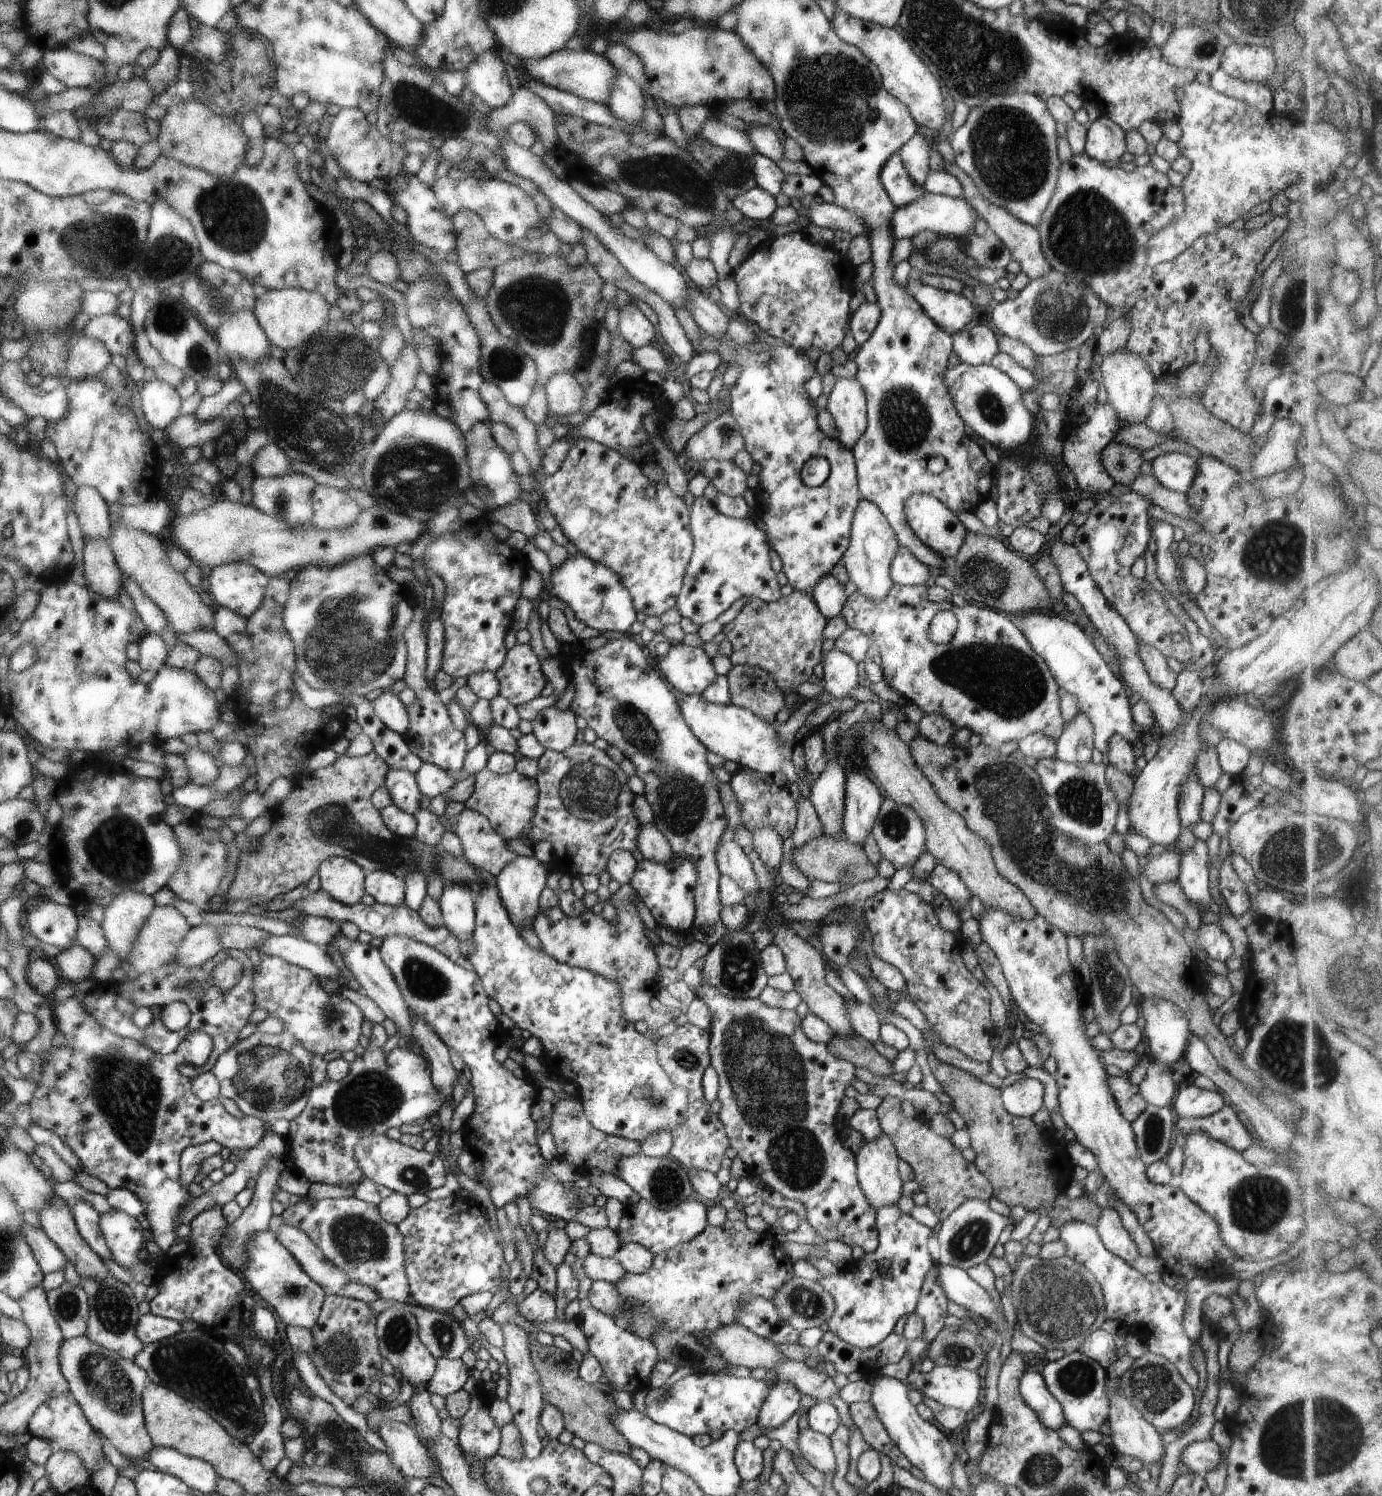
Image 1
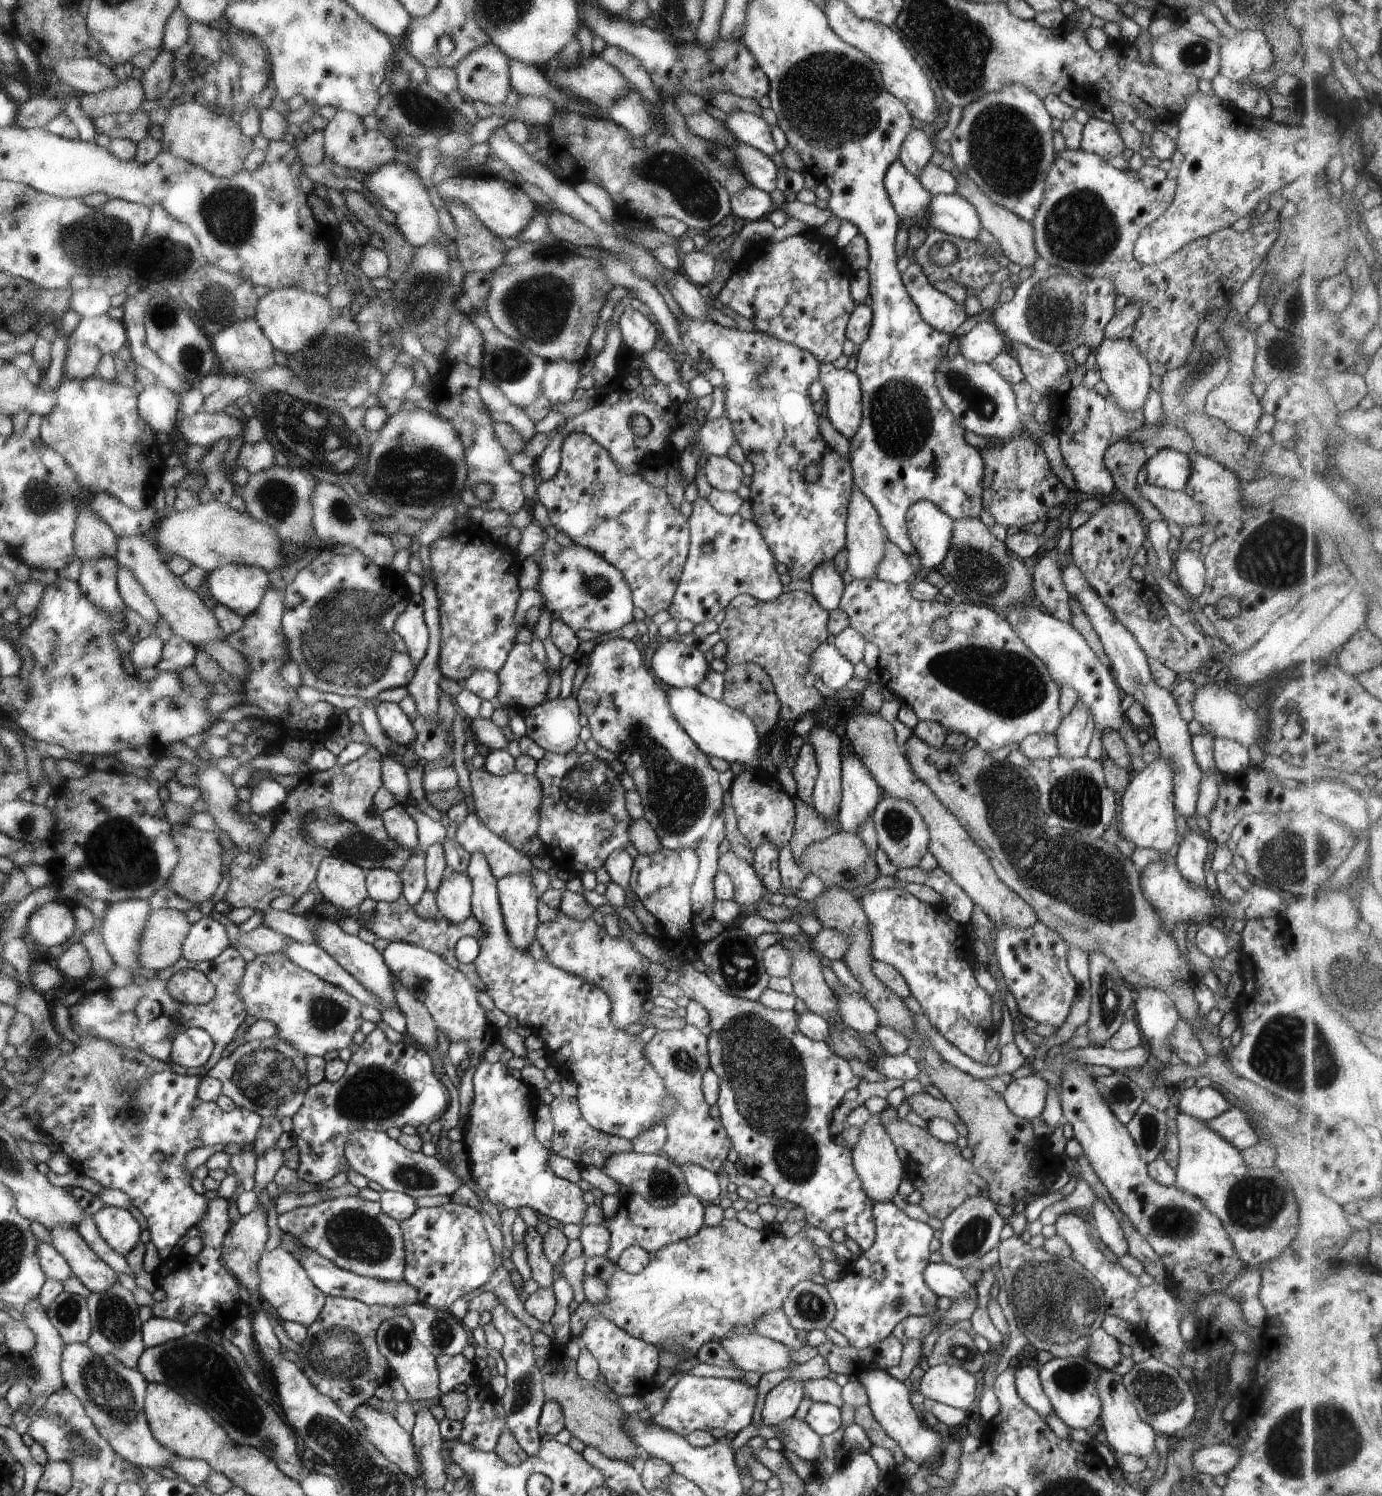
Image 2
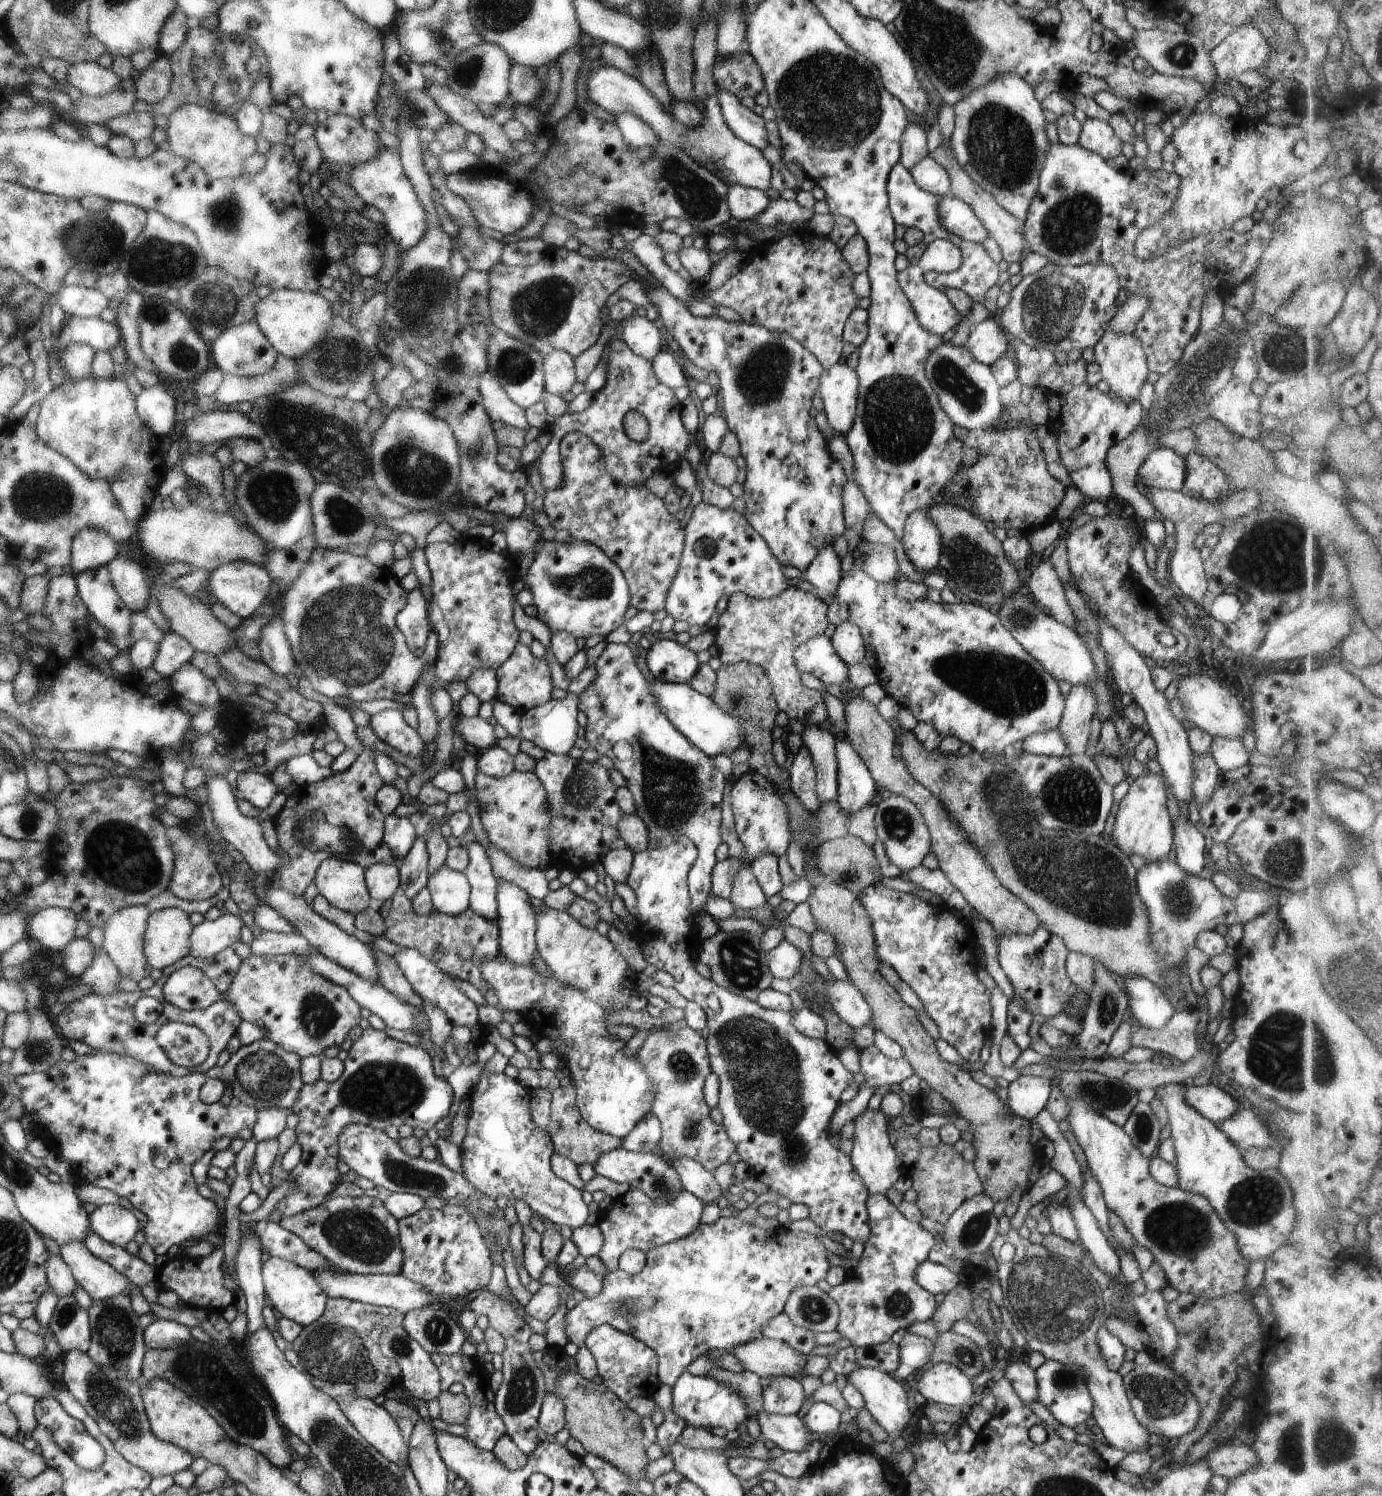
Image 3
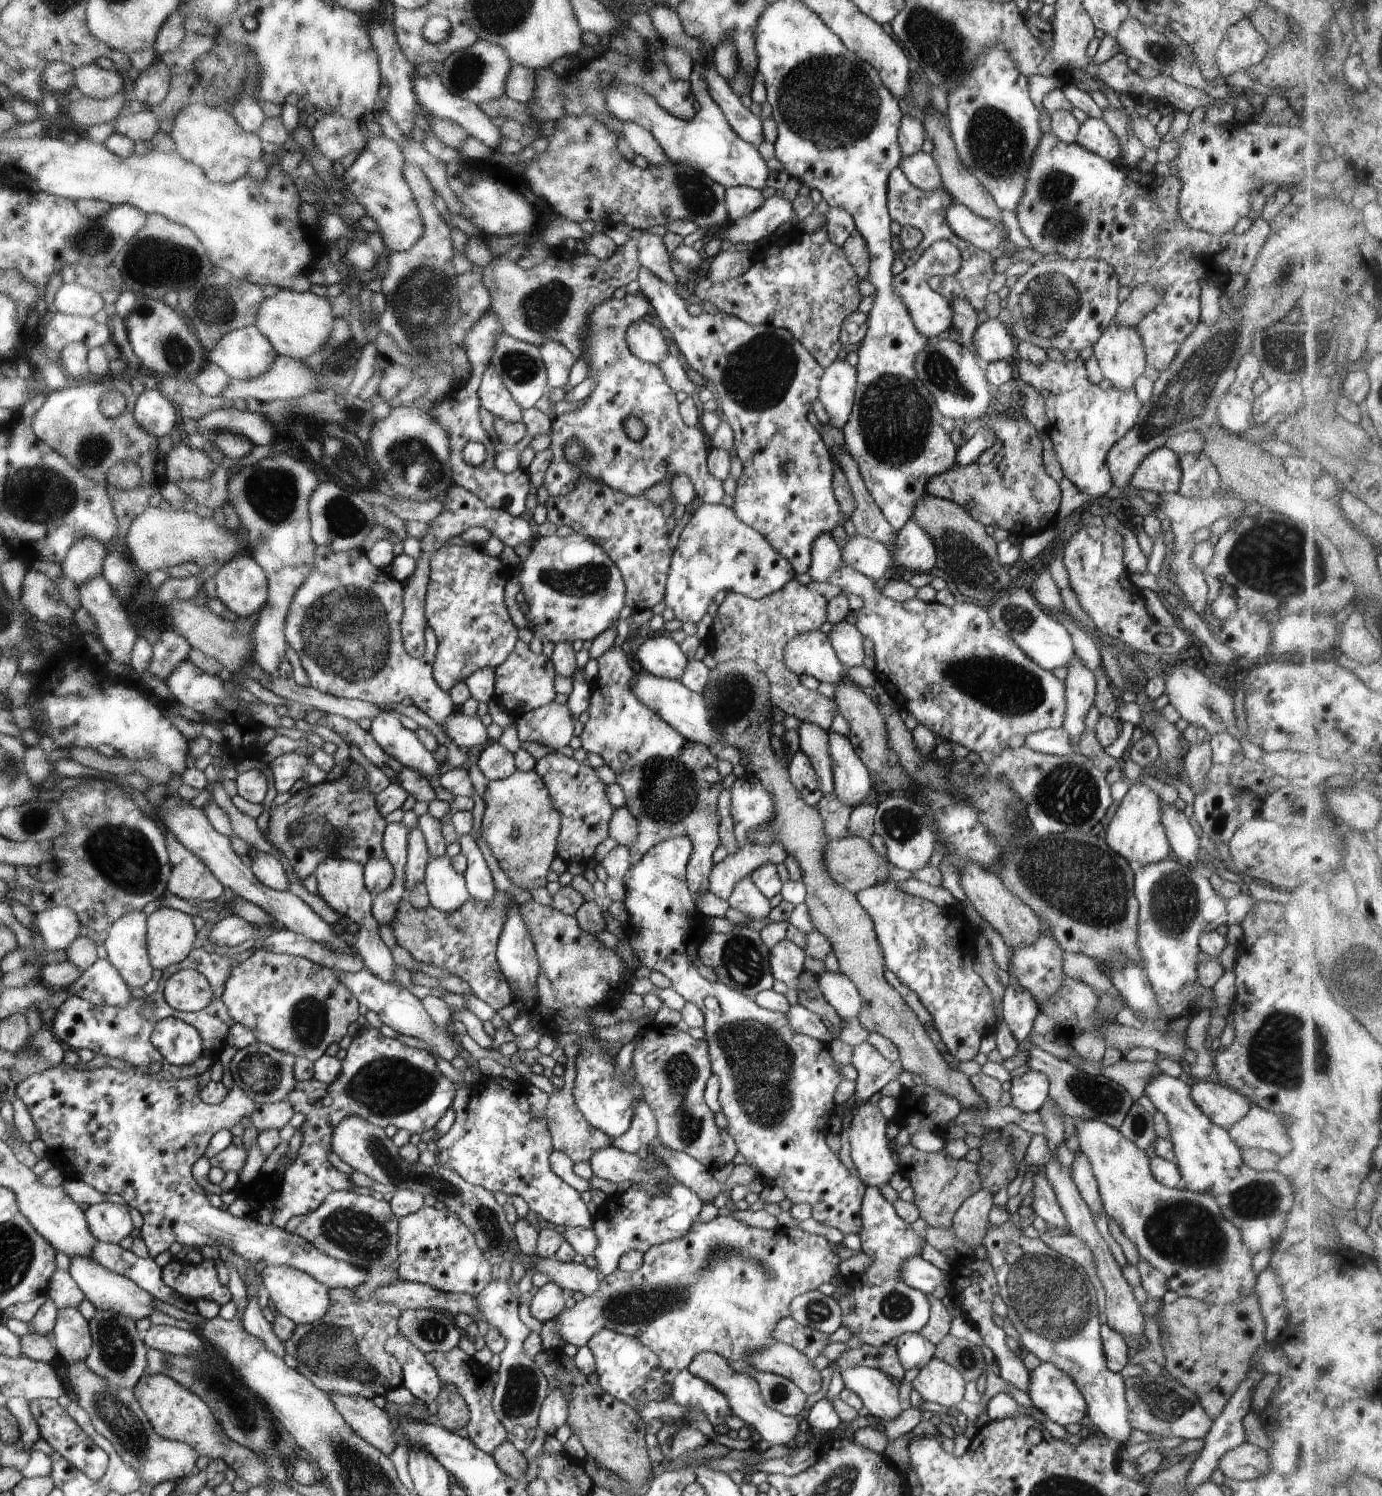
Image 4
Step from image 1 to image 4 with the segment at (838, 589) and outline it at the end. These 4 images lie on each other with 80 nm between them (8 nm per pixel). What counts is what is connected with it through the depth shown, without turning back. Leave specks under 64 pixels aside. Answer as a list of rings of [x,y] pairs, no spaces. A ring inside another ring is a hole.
[[[822,533],[811,546],[809,574],[819,582],[829,582],[829,576],[838,570],[841,561],[840,544],[830,533]]]

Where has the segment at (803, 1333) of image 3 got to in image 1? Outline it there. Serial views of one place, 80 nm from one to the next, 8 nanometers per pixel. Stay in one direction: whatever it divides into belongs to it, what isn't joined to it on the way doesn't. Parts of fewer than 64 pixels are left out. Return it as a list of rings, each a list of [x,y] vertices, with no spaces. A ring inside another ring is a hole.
[[[752,1297],[738,1309],[736,1322],[754,1334],[778,1344],[798,1344],[799,1334],[780,1314],[774,1302],[762,1297]]]

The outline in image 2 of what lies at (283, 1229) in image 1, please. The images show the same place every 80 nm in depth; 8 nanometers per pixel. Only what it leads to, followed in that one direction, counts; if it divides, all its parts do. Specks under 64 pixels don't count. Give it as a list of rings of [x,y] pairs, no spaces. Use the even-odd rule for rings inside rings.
[[[302,1244],[301,1252],[294,1256],[306,1269],[316,1288],[327,1297],[344,1297],[345,1299],[362,1301],[367,1305],[386,1305],[389,1307],[413,1305],[421,1302],[416,1287],[412,1286],[405,1278],[401,1281],[366,1278],[353,1272],[339,1269],[331,1260],[319,1255],[315,1250],[304,1247]]]

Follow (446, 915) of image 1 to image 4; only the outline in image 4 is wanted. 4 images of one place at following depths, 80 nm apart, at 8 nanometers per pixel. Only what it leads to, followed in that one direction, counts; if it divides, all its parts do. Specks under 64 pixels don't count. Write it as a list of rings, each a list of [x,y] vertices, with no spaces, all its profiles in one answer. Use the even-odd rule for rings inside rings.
[[[446,853],[428,859],[423,883],[427,888],[429,904],[445,913],[460,908],[471,898],[464,875],[453,869],[451,858]]]

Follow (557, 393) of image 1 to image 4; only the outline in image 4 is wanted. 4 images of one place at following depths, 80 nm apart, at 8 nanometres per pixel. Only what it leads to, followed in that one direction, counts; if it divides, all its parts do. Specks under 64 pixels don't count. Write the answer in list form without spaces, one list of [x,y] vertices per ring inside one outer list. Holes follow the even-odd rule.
[[[558,341],[543,342],[539,349],[546,369],[549,390],[563,388],[568,382],[571,368],[577,358]]]

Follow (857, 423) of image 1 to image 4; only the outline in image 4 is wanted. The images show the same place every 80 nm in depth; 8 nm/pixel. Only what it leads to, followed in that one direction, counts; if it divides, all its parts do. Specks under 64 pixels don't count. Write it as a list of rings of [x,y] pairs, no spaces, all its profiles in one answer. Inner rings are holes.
[[[836,359],[824,369],[819,382],[818,400],[829,414],[834,429],[841,429],[853,411],[857,370],[846,359]]]

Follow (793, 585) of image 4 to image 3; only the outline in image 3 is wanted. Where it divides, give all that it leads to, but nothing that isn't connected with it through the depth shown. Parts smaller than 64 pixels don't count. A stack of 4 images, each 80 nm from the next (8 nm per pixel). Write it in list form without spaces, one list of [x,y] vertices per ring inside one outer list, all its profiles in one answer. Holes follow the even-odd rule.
[[[789,586],[784,592],[769,599],[755,599],[744,593],[734,593],[729,596],[724,612],[720,614],[714,628],[715,643],[719,646],[717,657],[721,664],[746,661],[762,667],[771,680],[778,710],[785,712],[789,719],[798,720],[805,726],[829,725],[822,691],[802,685],[802,672],[795,664],[798,645],[826,630],[829,623],[827,605],[817,594],[796,586]]]

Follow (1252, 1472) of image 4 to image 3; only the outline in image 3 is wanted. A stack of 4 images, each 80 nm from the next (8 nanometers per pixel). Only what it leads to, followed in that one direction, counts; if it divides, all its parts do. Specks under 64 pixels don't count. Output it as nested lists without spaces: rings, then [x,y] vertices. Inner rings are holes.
[[[1249,1441],[1220,1444],[1208,1452],[1206,1458],[1214,1474],[1228,1480],[1239,1477],[1259,1464],[1258,1453]]]

